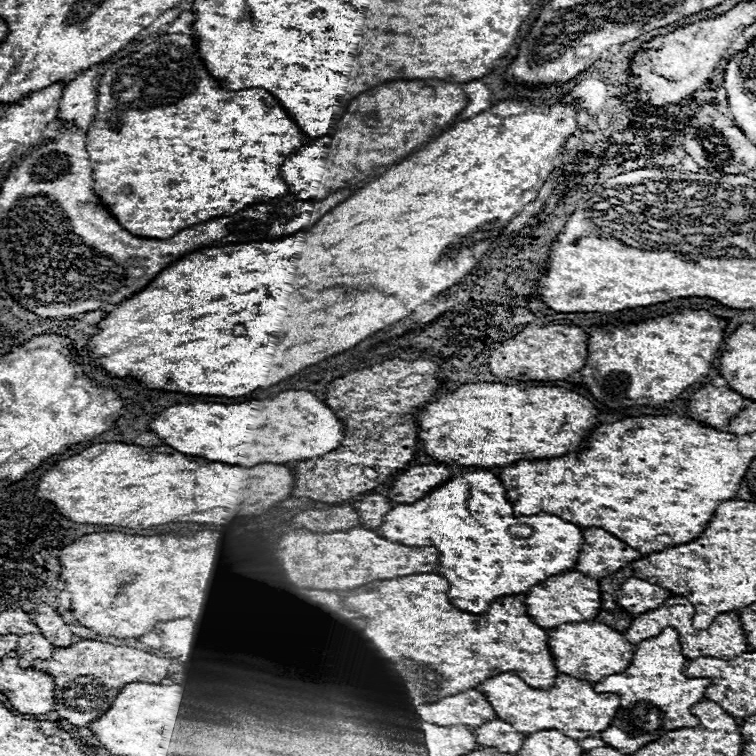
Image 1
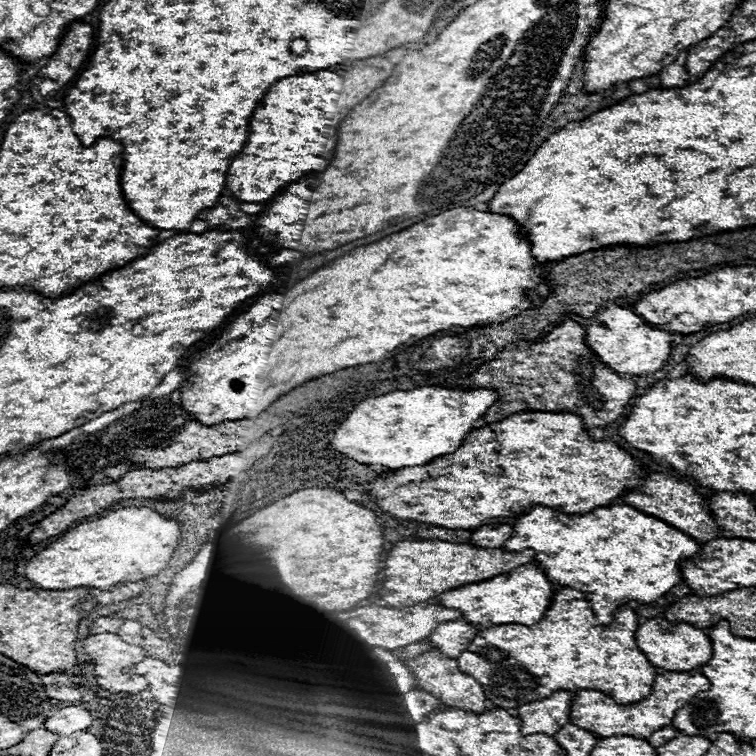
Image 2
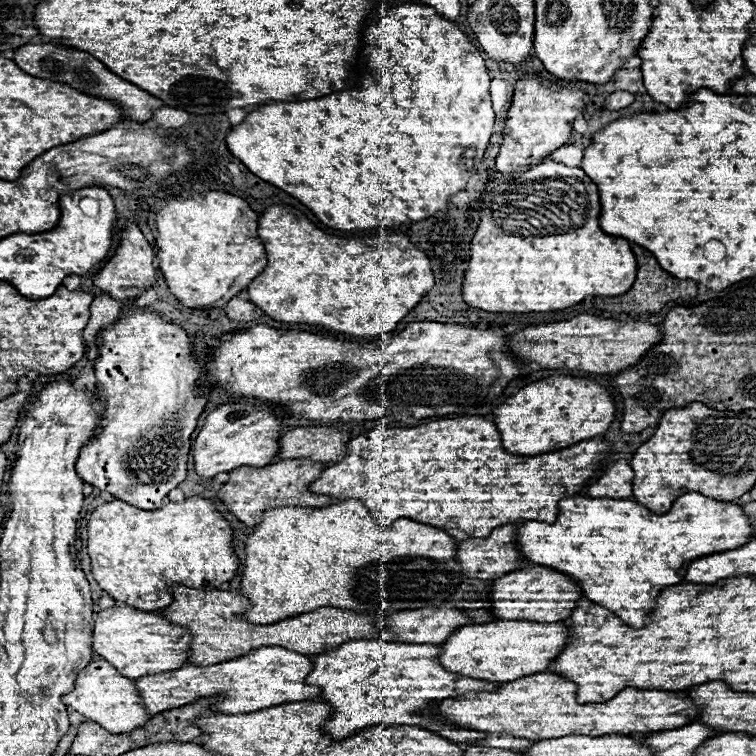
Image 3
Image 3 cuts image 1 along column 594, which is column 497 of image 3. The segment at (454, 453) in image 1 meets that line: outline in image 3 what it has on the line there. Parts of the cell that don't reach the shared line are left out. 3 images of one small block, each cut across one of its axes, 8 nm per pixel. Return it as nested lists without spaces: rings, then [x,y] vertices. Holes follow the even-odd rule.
[[[550,376],[524,386],[516,396],[494,408],[494,422],[502,434],[502,446],[510,454],[538,456],[606,434],[616,414],[612,392],[588,378]]]

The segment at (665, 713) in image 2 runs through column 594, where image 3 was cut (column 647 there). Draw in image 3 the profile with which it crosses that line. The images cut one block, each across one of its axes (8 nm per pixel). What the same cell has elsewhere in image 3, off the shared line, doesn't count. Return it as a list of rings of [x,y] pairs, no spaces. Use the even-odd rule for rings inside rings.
[[[542,672],[514,682],[506,682],[498,692],[474,692],[460,698],[448,698],[438,704],[434,718],[444,718],[460,728],[488,734],[510,734],[516,738],[548,740],[570,734],[608,736],[608,734],[652,734],[692,724],[700,708],[688,698],[688,692],[636,690],[626,688],[606,704],[578,704],[576,684],[560,674]]]

